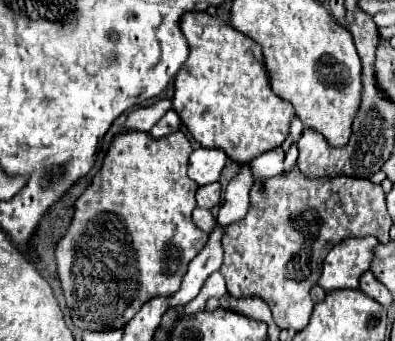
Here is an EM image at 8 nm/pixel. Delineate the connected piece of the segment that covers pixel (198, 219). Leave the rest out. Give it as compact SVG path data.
M195 209L193 211L193 223L201 229L201 231L205 231L205 233L211 233L211 229L213 229L213 225L215 225L215 219L213 219L213 215L211 215L211 211L207 211L207 209Z

